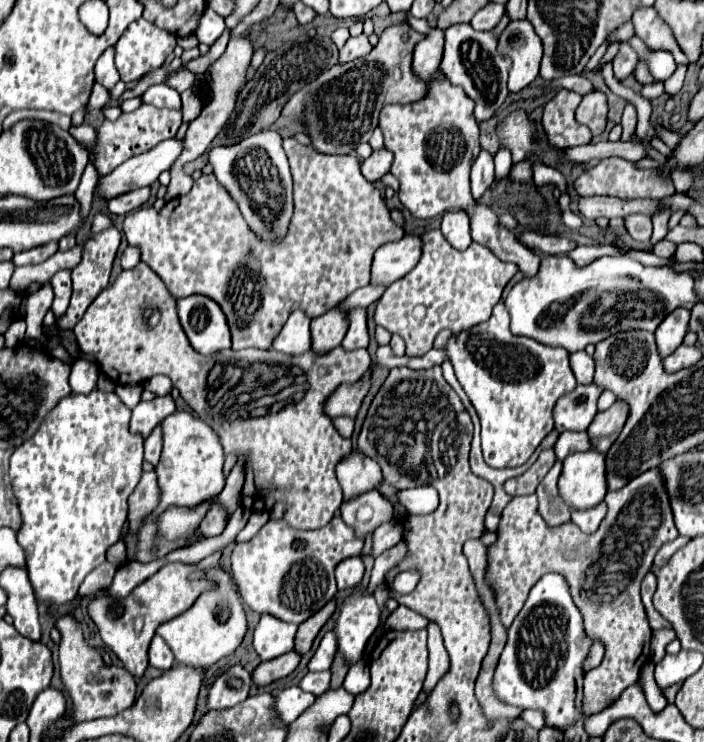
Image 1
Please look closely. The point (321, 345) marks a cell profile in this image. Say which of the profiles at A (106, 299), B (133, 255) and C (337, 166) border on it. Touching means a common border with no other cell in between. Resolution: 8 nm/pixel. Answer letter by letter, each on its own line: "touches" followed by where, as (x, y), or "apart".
A: touches (326, 351)
B: apart
C: touches (325, 312)

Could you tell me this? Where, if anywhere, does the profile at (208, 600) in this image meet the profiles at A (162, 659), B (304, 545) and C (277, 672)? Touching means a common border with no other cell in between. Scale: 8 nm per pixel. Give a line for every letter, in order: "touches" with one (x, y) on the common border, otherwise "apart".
A: touches (167, 645)
B: touches (240, 597)
C: apart

